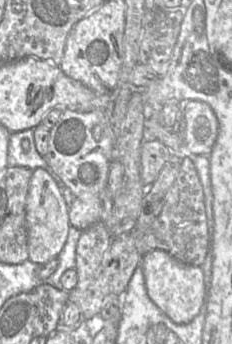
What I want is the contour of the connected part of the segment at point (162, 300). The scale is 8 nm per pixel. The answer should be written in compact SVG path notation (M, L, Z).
M153 250L144 255L141 267L149 298L172 322L186 324L200 313L205 298L204 273L200 266L184 264L165 251Z

